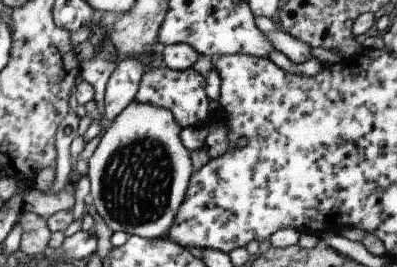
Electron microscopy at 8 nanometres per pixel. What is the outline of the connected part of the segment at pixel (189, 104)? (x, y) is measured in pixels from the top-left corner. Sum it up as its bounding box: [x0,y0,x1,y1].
[135,65,215,129]

